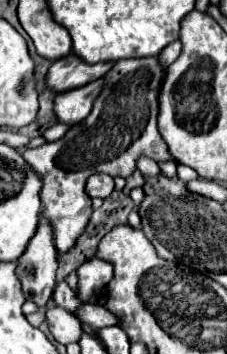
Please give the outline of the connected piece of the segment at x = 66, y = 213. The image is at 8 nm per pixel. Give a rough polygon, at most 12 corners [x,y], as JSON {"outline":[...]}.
{"outline":[[154,56],[116,62],[84,122],[24,152],[58,254],[84,234],[96,172],[172,160]]}

